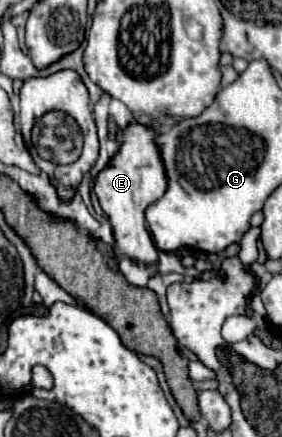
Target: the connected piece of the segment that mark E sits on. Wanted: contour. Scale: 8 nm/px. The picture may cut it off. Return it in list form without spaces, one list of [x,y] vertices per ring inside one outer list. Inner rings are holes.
[[[128,123],[126,127],[118,129],[116,141],[120,143],[120,147],[110,159],[110,163],[96,175],[94,183],[94,193],[98,195],[98,201],[114,229],[118,257],[128,257],[142,263],[158,261],[158,249],[146,229],[144,211],[148,205],[158,201],[168,187],[162,151],[156,145],[156,137],[156,129],[146,127],[142,123]]]

